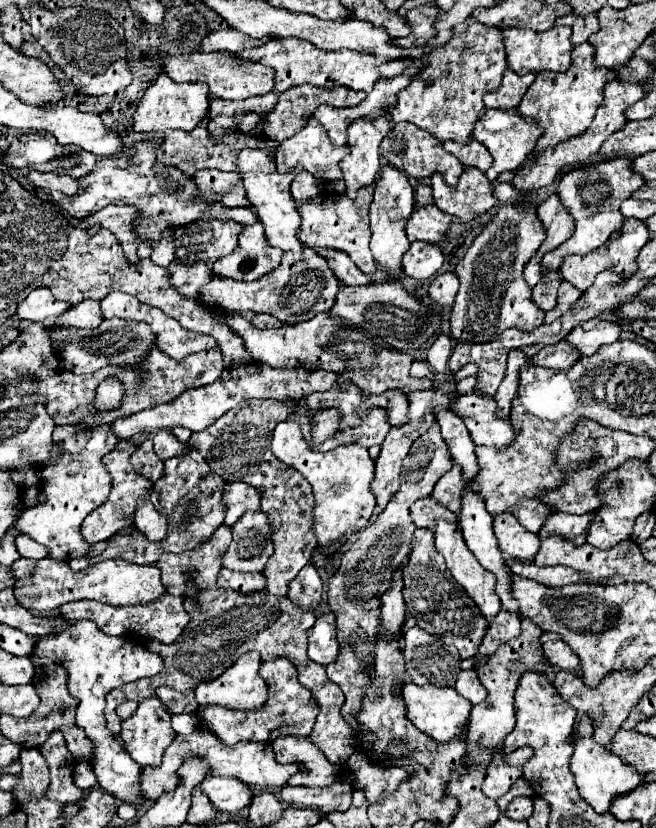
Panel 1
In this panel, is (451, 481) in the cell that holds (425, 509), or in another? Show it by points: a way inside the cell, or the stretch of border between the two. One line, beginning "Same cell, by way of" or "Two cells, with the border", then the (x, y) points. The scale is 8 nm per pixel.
Two cells, with the border (431, 496), (435, 501), (438, 501), (441, 505), (443, 505), (443, 507), (449, 508), (450, 512), (454, 512), (454, 514), (459, 515)

